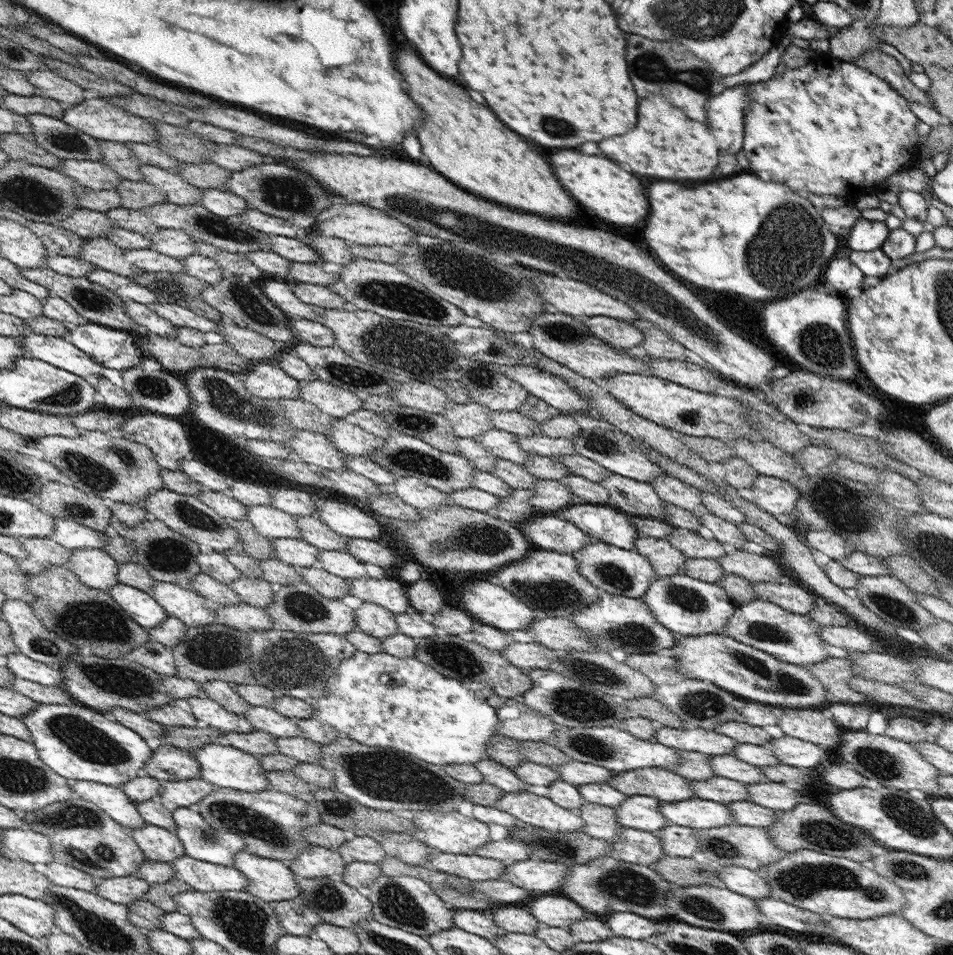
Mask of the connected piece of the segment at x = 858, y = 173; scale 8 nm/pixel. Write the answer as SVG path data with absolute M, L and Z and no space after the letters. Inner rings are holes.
M830 56L829 62L823 63L820 60L811 60L805 66L785 69L779 78L772 76L766 82L744 85L748 88L748 104L745 105L742 112L742 122L744 124L742 149L745 156L747 156L747 160L749 160L749 172L753 172L755 175L763 172L767 176L767 180L783 184L793 193L801 196L808 196L809 193L817 195L831 194L843 197L846 204L853 206L859 196L875 194L887 188L884 180L887 180L893 173L912 170L913 166L920 161L917 147L917 141L919 142L920 139L915 133L915 124L919 120L910 112L907 107L907 100L895 89L891 88L890 84L863 70L863 68L855 66L853 63L837 62L837 59L835 60Z

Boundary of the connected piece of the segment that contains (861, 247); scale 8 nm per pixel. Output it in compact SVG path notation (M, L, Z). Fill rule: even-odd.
M863 217L849 227L847 246L852 251L868 251L881 248L888 237L888 229L883 221L867 220Z

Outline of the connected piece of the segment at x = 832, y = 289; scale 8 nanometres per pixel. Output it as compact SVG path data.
M833 258L826 264L816 287L825 293L845 295L851 288L862 289L864 274L848 259Z

